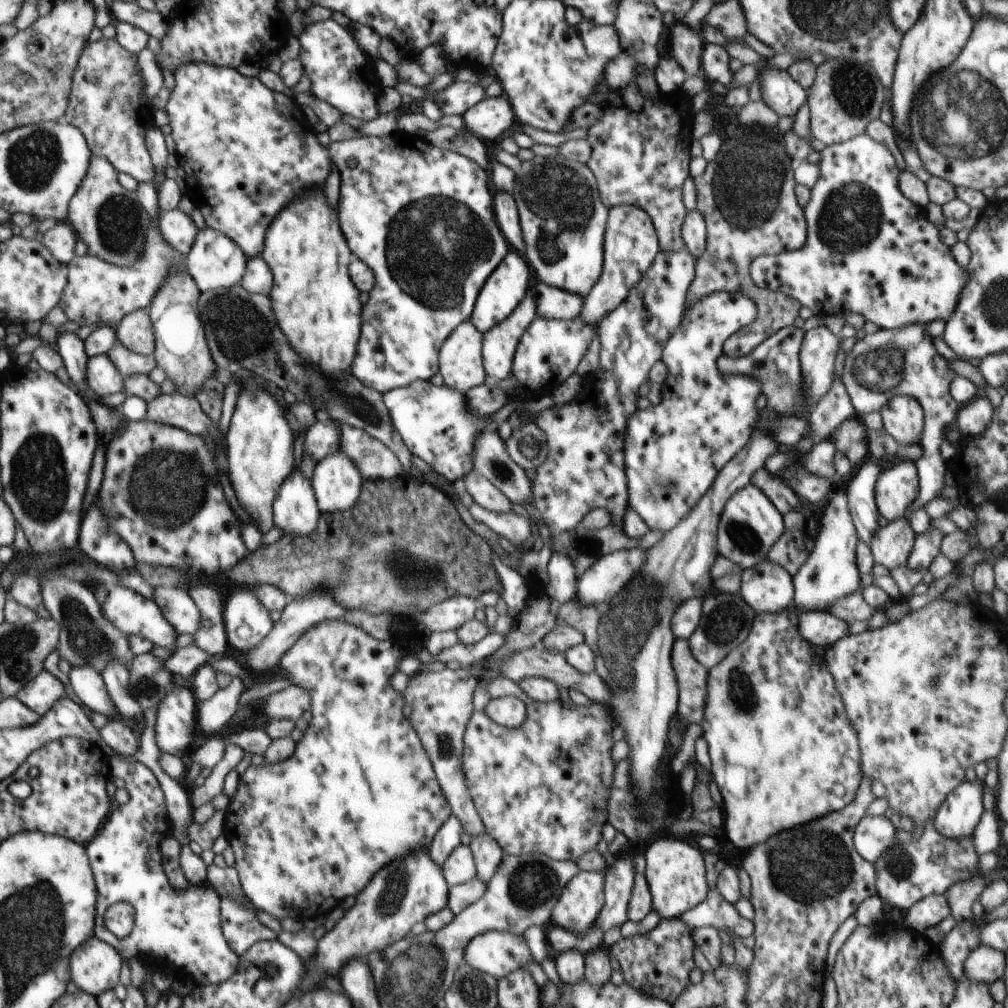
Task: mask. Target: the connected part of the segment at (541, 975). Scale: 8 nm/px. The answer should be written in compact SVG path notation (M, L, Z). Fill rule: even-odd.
M489 931L476 936L465 949L465 962L475 970L490 974L494 979L500 980L508 977L516 970L524 970L536 982L539 988L548 980L541 965L535 962L530 948L522 935L511 934L507 931Z

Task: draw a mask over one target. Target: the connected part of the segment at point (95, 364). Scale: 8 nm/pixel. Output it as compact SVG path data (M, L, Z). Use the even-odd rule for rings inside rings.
M107 354L88 357L86 368L87 386L100 398L122 392L124 378Z

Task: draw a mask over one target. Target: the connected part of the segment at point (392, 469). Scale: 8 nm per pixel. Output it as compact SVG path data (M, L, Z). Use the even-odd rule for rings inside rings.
M345 423L341 426L340 451L343 451L358 466L364 480L396 479L404 474L398 458L382 442L369 436L364 430Z

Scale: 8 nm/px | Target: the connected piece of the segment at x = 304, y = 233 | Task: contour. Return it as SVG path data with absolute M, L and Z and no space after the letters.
M316 186L316 190L312 190L312 194L302 194L297 197L294 196L293 200L272 220L271 225L268 228L268 233L266 234L266 246L264 246L263 253L260 257L268 264L270 271L273 275L274 288L270 292L269 298L272 300L272 308L274 308L274 314L276 314L276 320L278 324L282 326L284 334L288 336L292 348L304 358L308 360L310 364L314 364L320 372L324 374L330 374L330 377L336 377L339 379L344 375L352 375L349 370L351 369L352 360L356 357L354 354L357 354L357 345L358 340L361 334L361 313L362 313L362 304L358 298L360 297L361 292L356 290L356 286L352 284L350 276L348 276L348 264L352 260L352 252L342 236L342 230L340 230L340 224L338 224L338 214L328 206L326 202L326 196L324 196L324 188L322 186Z

